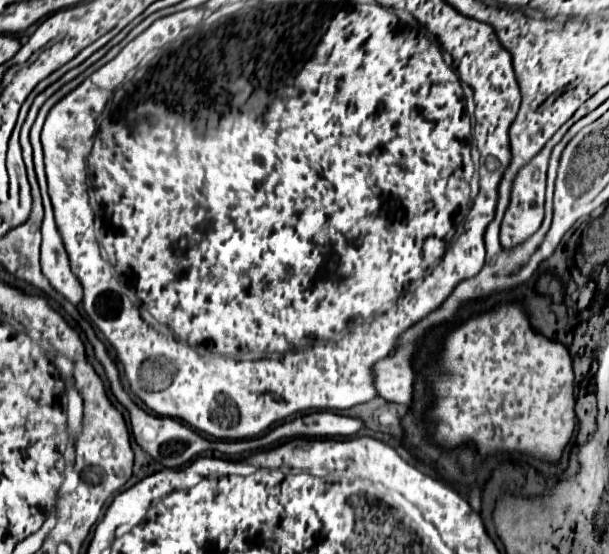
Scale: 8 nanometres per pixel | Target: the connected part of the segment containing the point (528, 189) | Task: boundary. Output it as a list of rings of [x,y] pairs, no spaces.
[[[556,133],[546,145],[544,149],[516,175],[514,179],[514,187],[512,187],[512,199],[508,205],[508,211],[504,215],[502,221],[502,229],[500,229],[500,243],[504,249],[514,249],[518,245],[522,245],[528,237],[532,237],[538,227],[542,225],[544,219],[544,189],[546,189],[546,169],[548,169],[548,159],[550,159],[550,151],[554,147],[554,143],[558,143],[562,139],[560,133]]]

